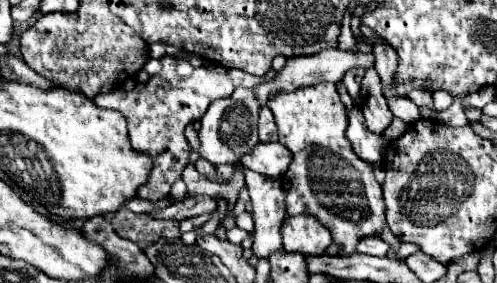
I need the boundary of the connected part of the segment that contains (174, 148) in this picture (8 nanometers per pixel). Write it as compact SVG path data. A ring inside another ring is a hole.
M164 55L160 61L164 65L162 73L152 75L148 83L136 85L132 91L116 89L104 95L96 95L94 99L98 107L116 109L128 119L128 135L132 147L152 159L152 171L148 175L148 181L138 191L138 197L148 201L166 199L174 181L180 179L190 157L190 145L184 137L186 125L200 119L212 101L228 97L234 91L232 81L226 75L218 73L214 65L198 67L190 77L180 77L176 73L176 63L170 55Z

